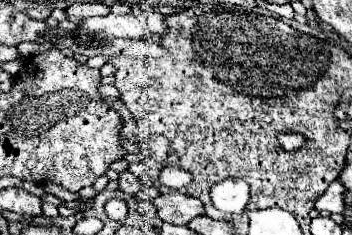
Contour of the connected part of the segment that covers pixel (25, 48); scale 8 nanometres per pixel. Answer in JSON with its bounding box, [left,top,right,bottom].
[17,42,54,57]

